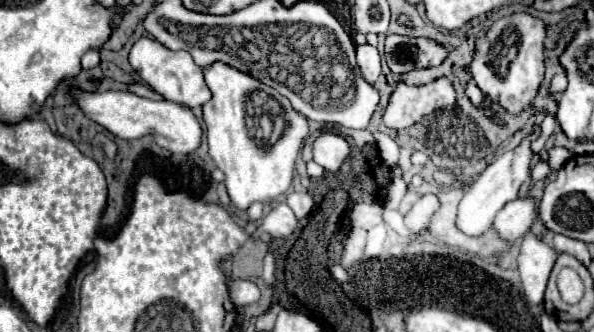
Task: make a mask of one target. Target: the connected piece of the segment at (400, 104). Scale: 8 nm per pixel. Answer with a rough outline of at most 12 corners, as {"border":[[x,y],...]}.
{"border":[[447,78],[421,88],[401,82],[385,108],[395,130],[455,106]]}

